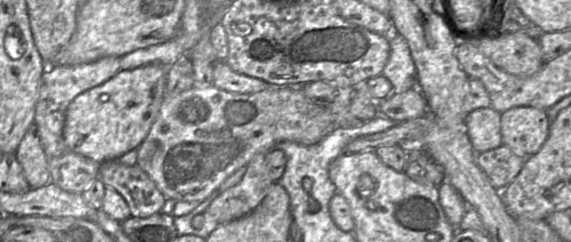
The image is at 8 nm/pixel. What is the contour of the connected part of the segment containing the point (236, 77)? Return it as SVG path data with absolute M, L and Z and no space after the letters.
M224 61L213 65L213 85L221 90L239 94L258 93L268 87L261 79L233 71Z

